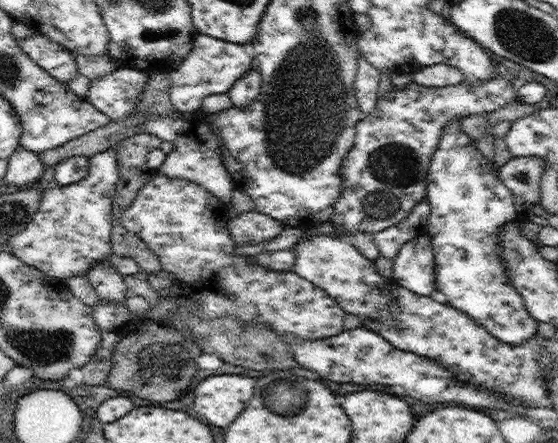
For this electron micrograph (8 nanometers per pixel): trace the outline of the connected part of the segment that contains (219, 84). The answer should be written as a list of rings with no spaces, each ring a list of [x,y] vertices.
[[[199,33],[195,46],[179,67],[170,70],[169,98],[173,107],[181,113],[195,113],[202,108],[201,101],[210,94],[226,93],[245,74],[255,67],[249,47],[213,38]]]

